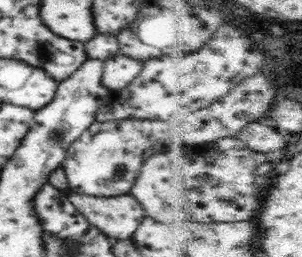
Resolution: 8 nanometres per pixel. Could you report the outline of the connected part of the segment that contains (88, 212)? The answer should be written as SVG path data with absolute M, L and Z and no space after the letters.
M70 191L68 199L79 213L87 218L87 222L99 228L108 237L118 240L132 238L137 230L141 218L143 218L143 207L134 196L91 196L75 194Z

